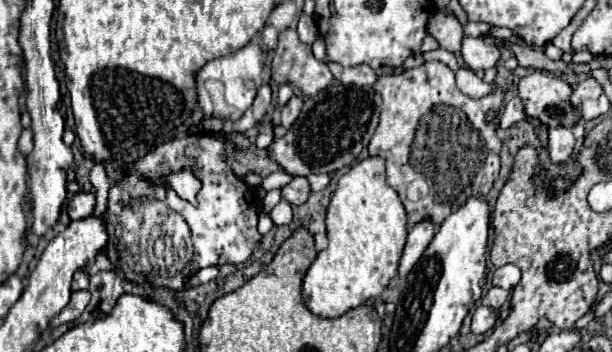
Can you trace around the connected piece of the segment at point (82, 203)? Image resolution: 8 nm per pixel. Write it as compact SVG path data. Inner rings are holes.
M75 193L67 203L67 213L71 219L85 219L91 215L95 205L93 193Z

